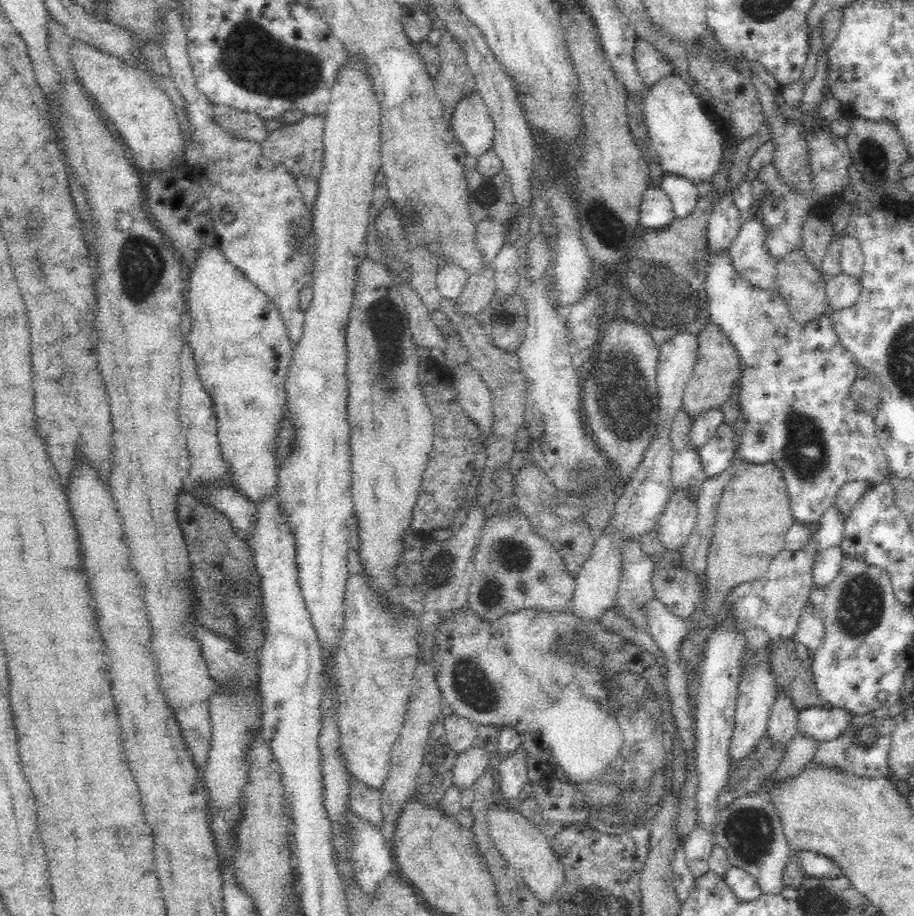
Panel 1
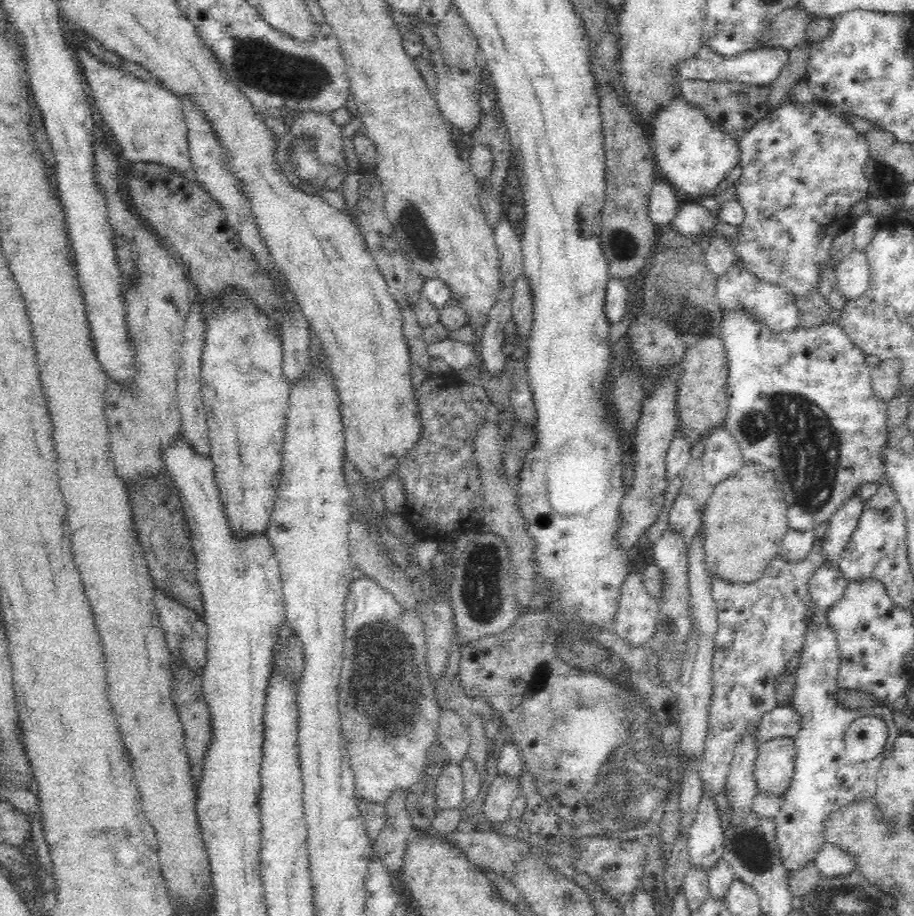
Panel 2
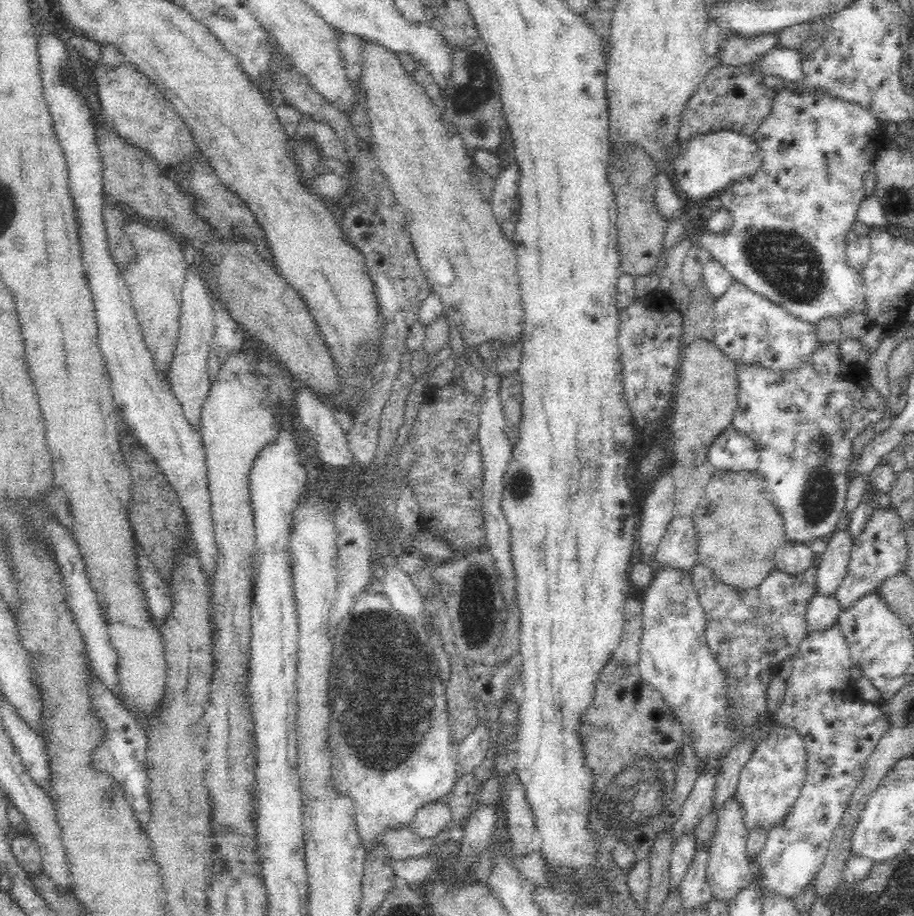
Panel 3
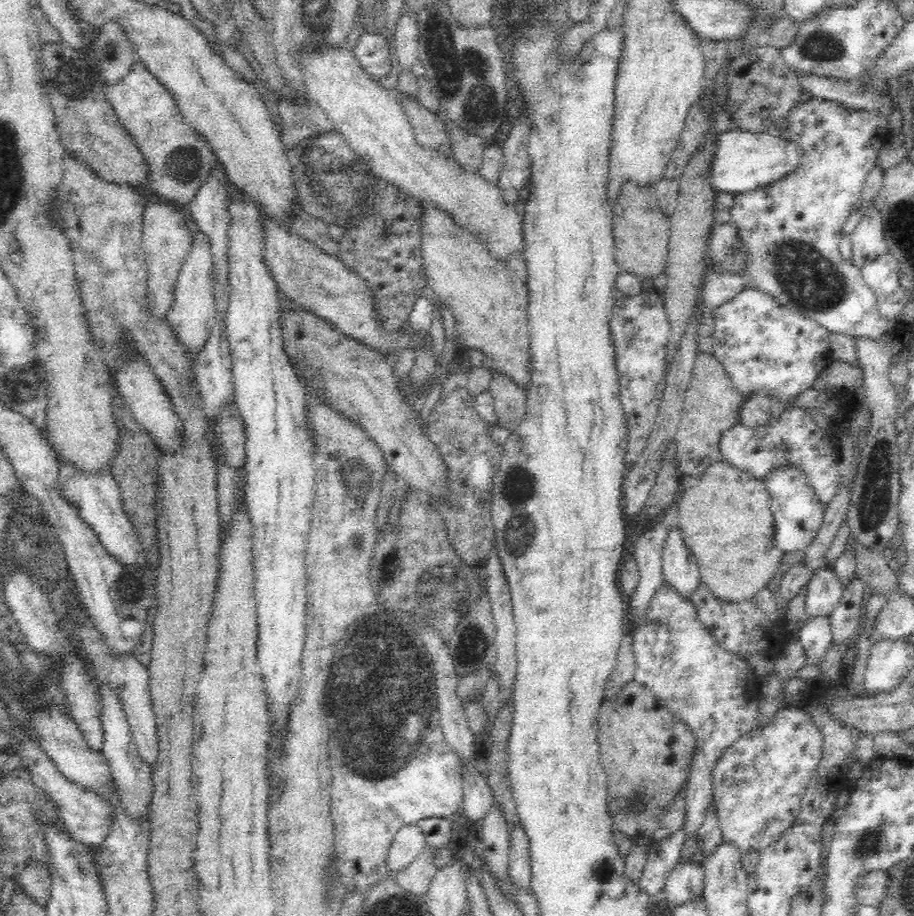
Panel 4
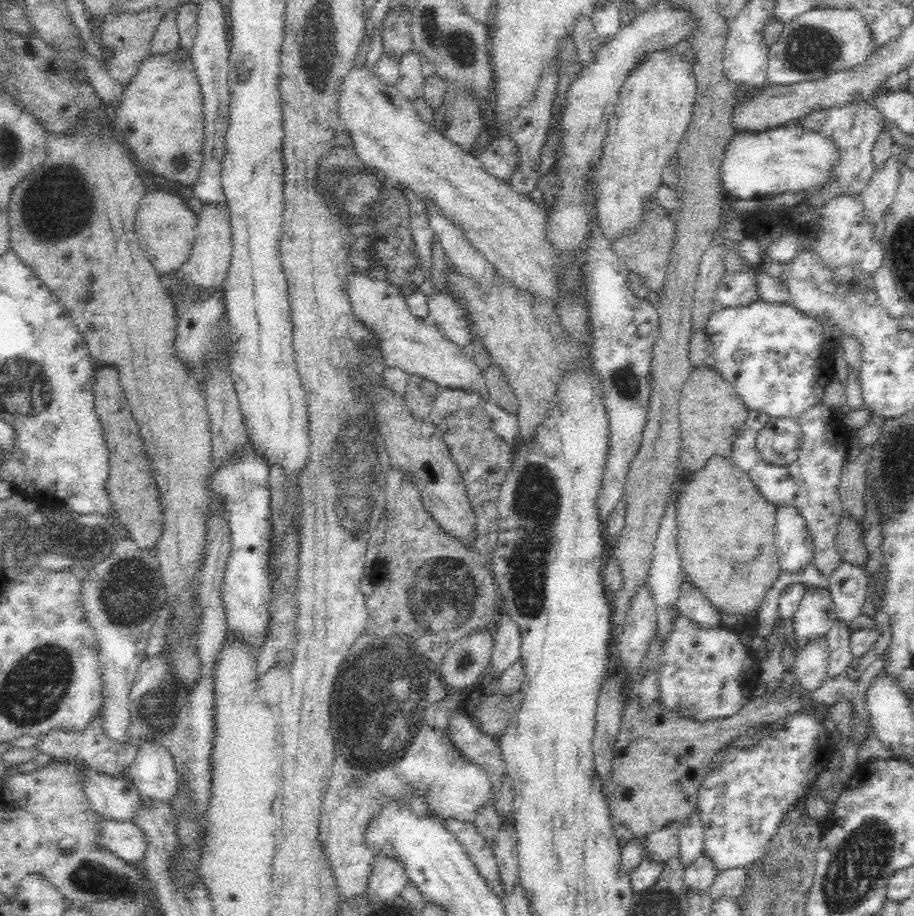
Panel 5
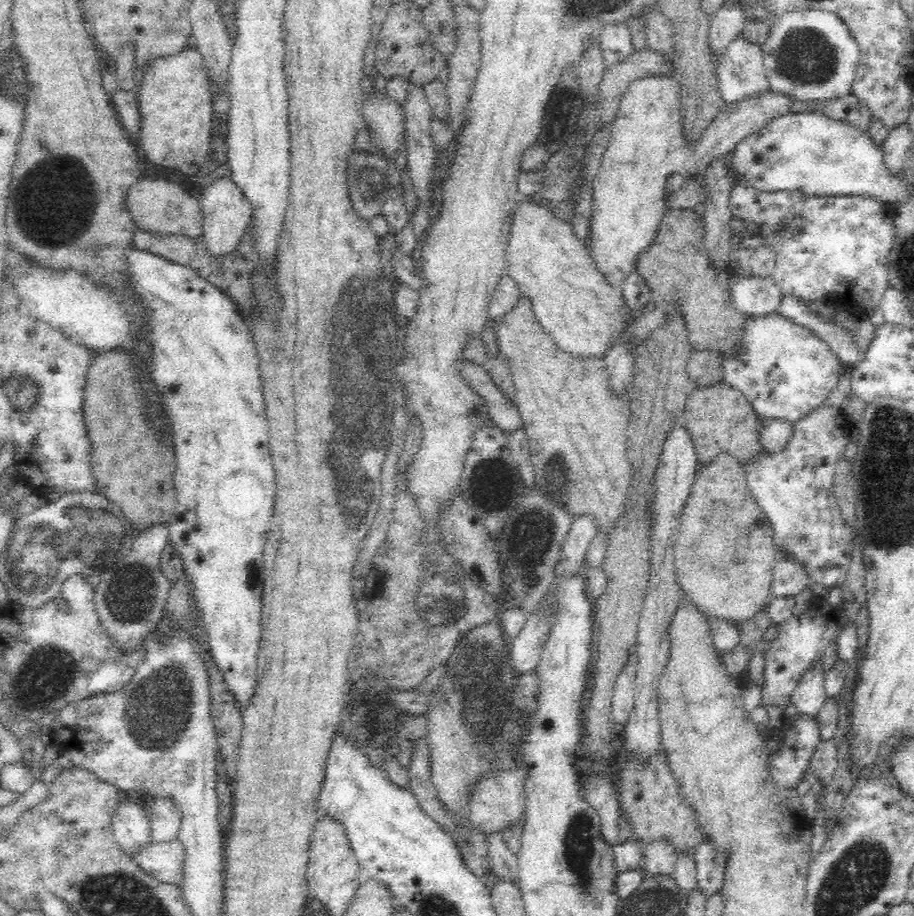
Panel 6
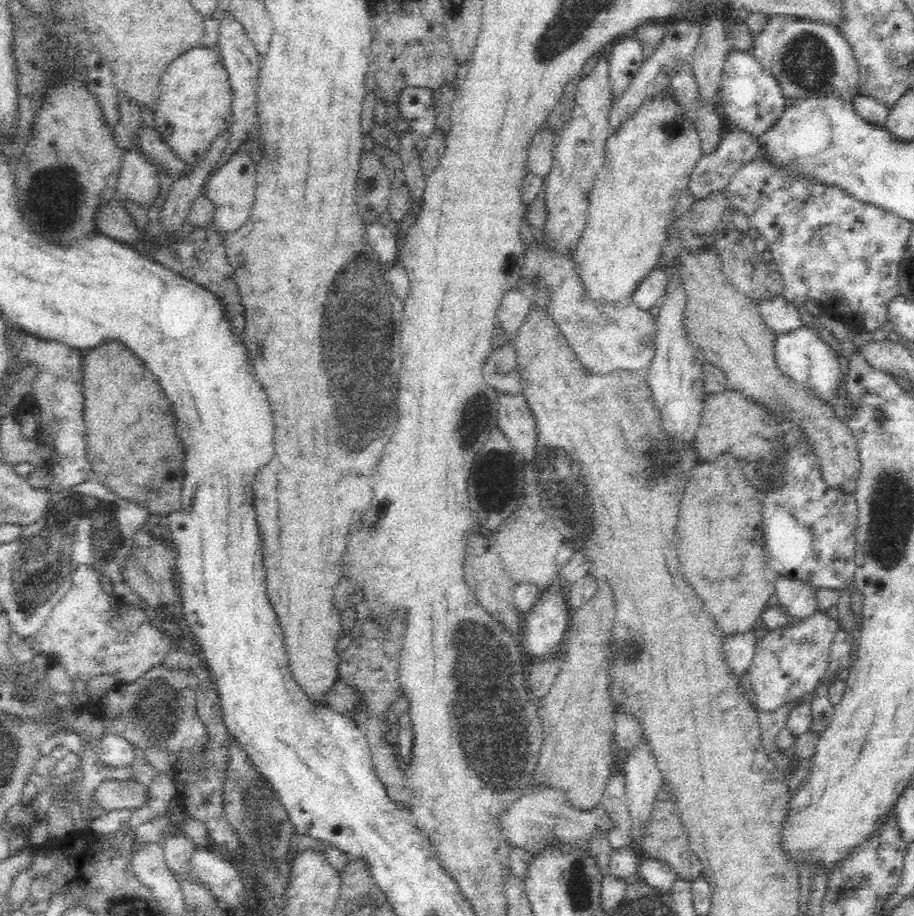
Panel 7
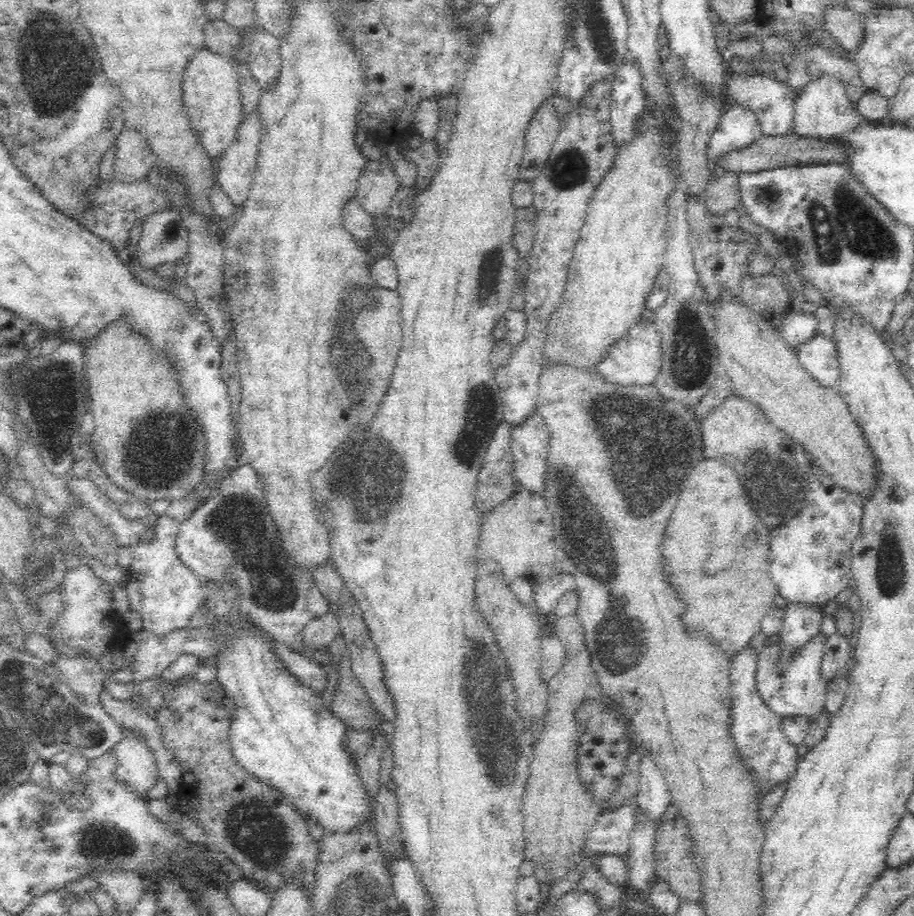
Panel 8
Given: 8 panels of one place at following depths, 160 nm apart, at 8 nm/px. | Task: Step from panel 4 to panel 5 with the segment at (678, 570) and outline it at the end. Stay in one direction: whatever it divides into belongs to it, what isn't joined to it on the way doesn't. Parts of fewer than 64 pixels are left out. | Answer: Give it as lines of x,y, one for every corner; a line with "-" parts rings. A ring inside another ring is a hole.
684,582
681,586
677,602
679,614
696,623
706,631
717,631
726,628
722,623
722,613
712,603
706,600
707,596

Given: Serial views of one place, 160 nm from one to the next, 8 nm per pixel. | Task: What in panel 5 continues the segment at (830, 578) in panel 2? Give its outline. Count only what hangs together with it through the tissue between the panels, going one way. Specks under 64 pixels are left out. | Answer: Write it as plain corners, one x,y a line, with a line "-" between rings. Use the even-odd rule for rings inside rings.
826,640
811,642
799,650
793,663
793,674
805,694
804,697
812,697
813,692
822,686
827,679
828,667
829,654

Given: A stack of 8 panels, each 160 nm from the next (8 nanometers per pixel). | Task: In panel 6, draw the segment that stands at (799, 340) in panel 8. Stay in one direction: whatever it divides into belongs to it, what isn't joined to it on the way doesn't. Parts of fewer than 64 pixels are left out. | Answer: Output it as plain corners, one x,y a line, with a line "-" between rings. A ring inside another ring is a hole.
746,278
746,280
733,281
734,303
746,315
754,318
766,319
770,316
782,316
780,306
784,302
781,289
771,278

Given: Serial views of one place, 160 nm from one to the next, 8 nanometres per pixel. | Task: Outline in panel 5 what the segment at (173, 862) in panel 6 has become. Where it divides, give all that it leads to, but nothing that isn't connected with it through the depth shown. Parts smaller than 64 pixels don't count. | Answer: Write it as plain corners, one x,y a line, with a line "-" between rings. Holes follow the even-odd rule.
104,821
104,831
106,834
103,836
105,843
111,848
111,851
120,858
123,858
128,864
144,864
147,859
148,849
151,847
151,836
139,826
132,824
132,826
125,826
124,824
111,824

